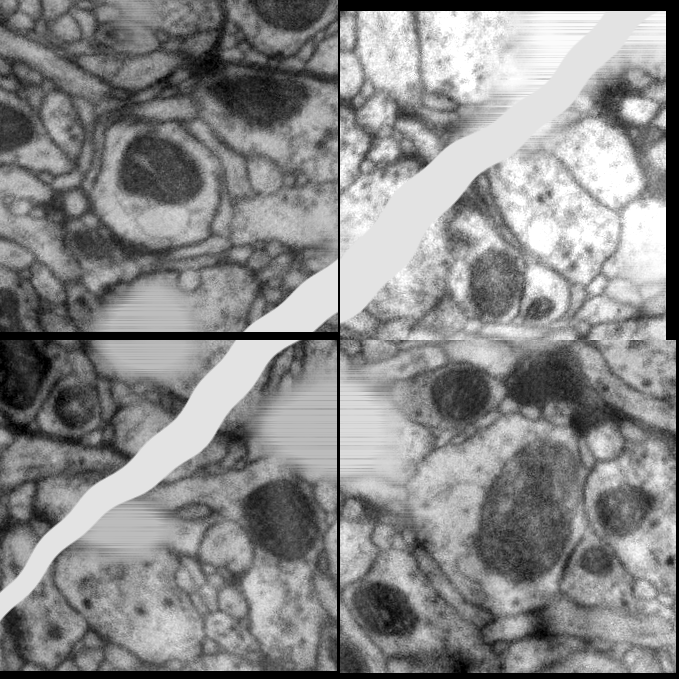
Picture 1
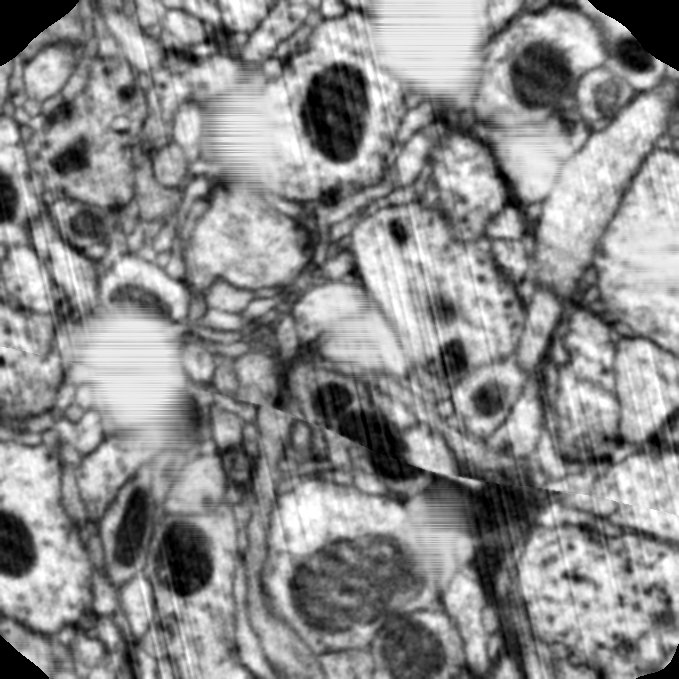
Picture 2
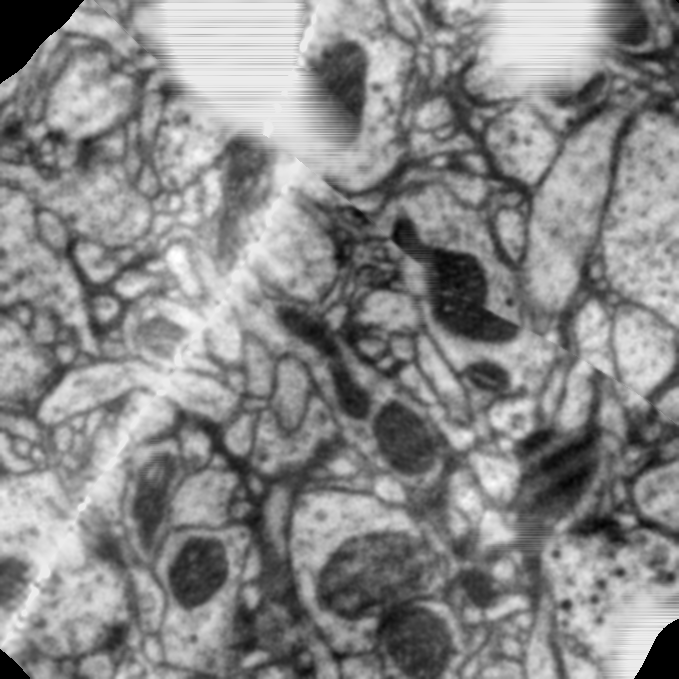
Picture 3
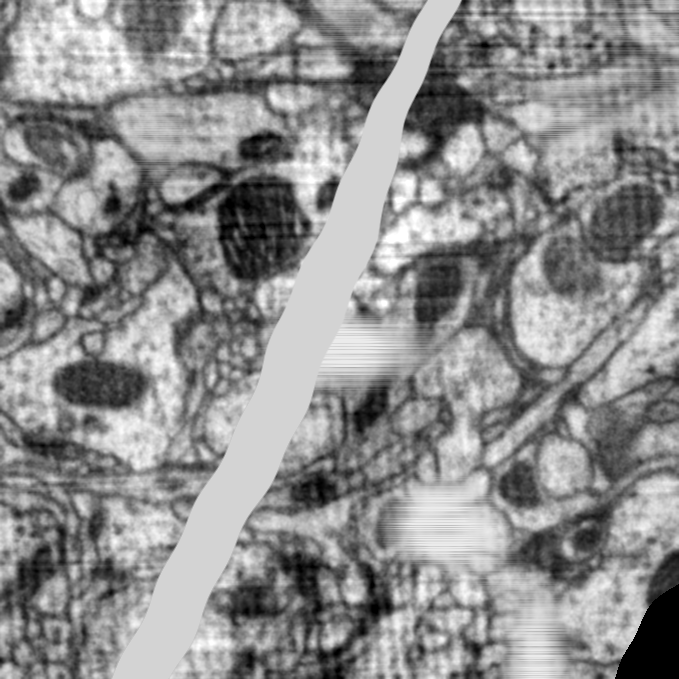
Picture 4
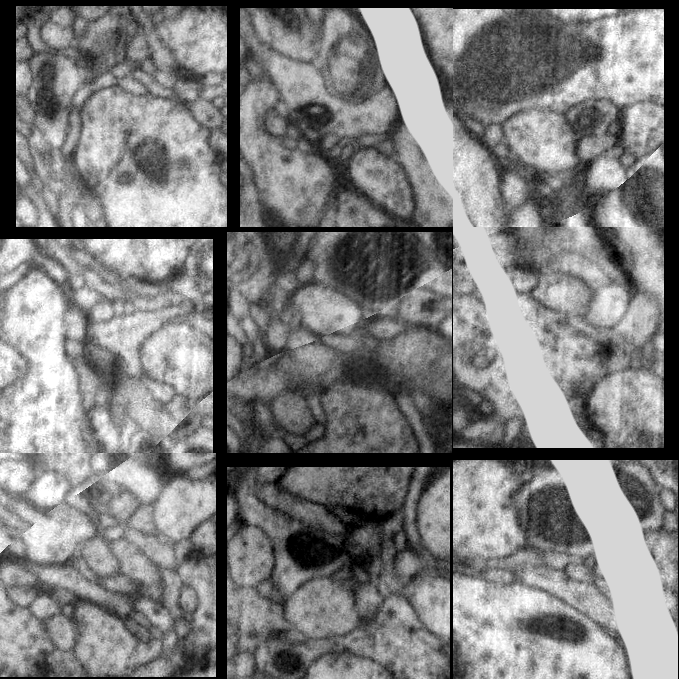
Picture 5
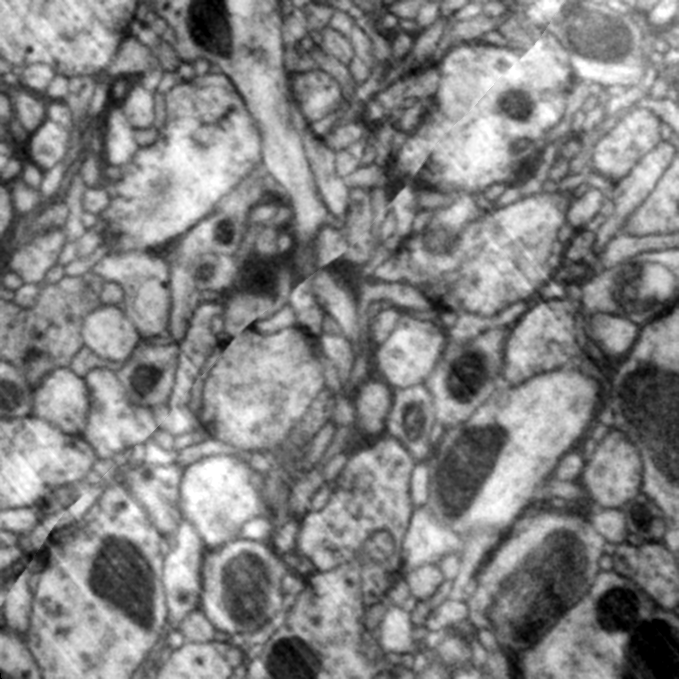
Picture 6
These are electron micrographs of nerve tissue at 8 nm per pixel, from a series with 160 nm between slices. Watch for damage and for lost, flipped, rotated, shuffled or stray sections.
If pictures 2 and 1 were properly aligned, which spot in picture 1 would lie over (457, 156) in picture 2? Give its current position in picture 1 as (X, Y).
(290, 108)

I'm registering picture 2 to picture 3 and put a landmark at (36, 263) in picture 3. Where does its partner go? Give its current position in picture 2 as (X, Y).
(14, 228)

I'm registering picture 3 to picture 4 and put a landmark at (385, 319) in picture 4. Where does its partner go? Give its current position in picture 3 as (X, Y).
(387, 369)

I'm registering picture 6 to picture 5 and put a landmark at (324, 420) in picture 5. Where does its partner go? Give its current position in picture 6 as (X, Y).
(271, 338)

